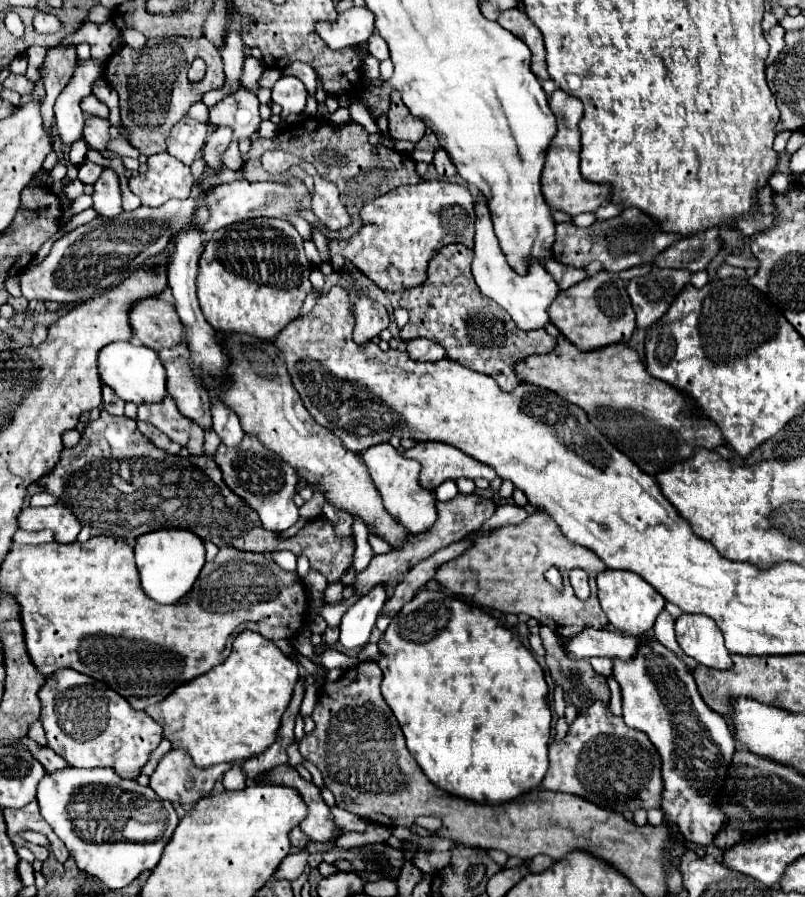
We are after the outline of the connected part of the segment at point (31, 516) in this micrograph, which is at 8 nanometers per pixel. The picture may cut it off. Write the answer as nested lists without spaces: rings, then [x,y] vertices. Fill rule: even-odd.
[[[60,503],[50,507],[26,507],[18,515],[18,525],[24,531],[50,529],[58,543],[74,543],[82,525],[80,521]]]

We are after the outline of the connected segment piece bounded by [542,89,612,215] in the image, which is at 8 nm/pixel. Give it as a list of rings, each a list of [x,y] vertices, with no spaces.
[[[556,89],[550,97],[550,107],[552,113],[556,115],[556,135],[546,151],[546,161],[542,169],[542,193],[546,201],[560,211],[566,211],[570,215],[586,213],[586,211],[596,211],[604,199],[610,195],[612,187],[608,183],[592,183],[582,177],[580,173],[580,129],[578,123],[582,119],[584,105],[578,101],[578,97]]]

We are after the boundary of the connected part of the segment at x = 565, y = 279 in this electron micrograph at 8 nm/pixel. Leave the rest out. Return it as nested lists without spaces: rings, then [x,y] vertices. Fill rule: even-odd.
[[[548,259],[544,263],[544,269],[554,277],[554,281],[560,285],[562,291],[570,289],[572,285],[580,283],[582,279],[586,279],[586,271],[584,269],[576,269],[576,267],[570,267],[570,265],[564,265],[560,261],[554,261],[554,259]]]

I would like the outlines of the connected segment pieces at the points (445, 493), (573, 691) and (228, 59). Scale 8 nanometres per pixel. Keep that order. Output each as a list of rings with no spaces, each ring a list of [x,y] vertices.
[[[446,481],[436,489],[438,501],[450,501],[450,499],[454,499],[454,495],[458,495],[458,487],[456,487],[454,481]]]
[[[572,659],[564,675],[564,699],[568,705],[574,705],[578,711],[588,709],[594,701],[610,703],[610,687],[606,677],[598,675],[588,659]]]
[[[228,13],[228,35],[222,47],[222,61],[224,61],[224,73],[226,83],[221,89],[212,90],[204,94],[202,102],[209,108],[218,103],[225,96],[240,89],[240,77],[242,77],[242,65],[246,57],[246,45],[242,43],[240,35],[242,17],[238,13]]]

